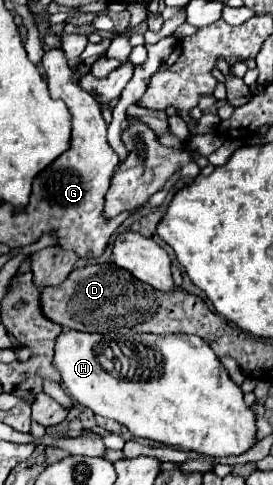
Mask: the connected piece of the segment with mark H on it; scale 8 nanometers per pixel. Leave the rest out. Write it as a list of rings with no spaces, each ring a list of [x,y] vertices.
[[[63,330],[61,336],[57,338],[55,344],[55,366],[61,372],[65,390],[69,396],[73,396],[81,406],[91,408],[97,416],[103,418],[113,418],[119,424],[127,426],[129,432],[137,438],[147,438],[165,446],[175,446],[175,448],[183,448],[183,450],[191,450],[203,456],[211,456],[211,458],[223,458],[223,456],[239,456],[245,454],[247,450],[251,450],[255,446],[255,412],[245,404],[243,400],[243,390],[241,386],[237,386],[231,378],[229,372],[223,368],[223,364],[219,362],[219,358],[215,356],[215,352],[211,350],[211,346],[201,340],[199,336],[189,336],[189,334],[167,334],[167,336],[157,336],[157,334],[133,334],[131,338],[123,338],[119,340],[119,336],[113,338],[113,334],[87,334],[87,332],[75,332],[75,330]]]

